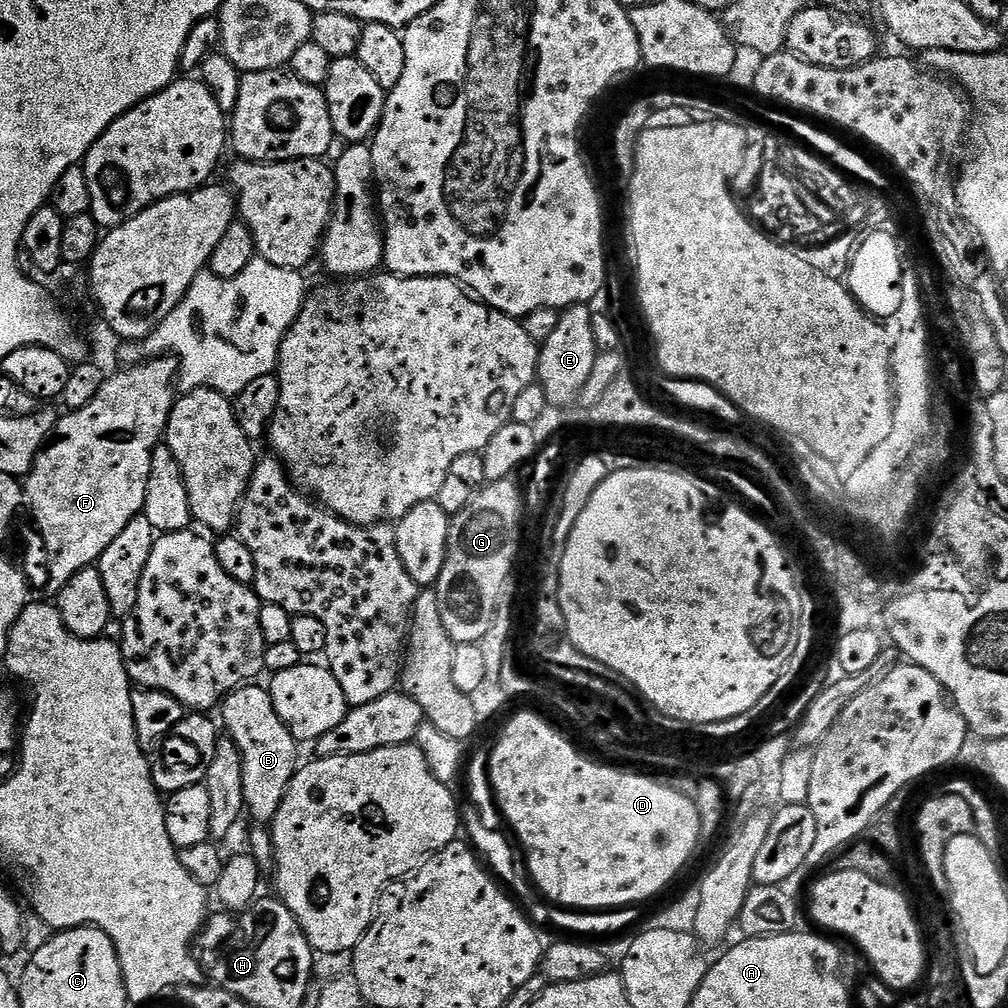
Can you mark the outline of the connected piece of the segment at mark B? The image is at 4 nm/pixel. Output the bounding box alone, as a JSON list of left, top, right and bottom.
[218,682,298,826]

